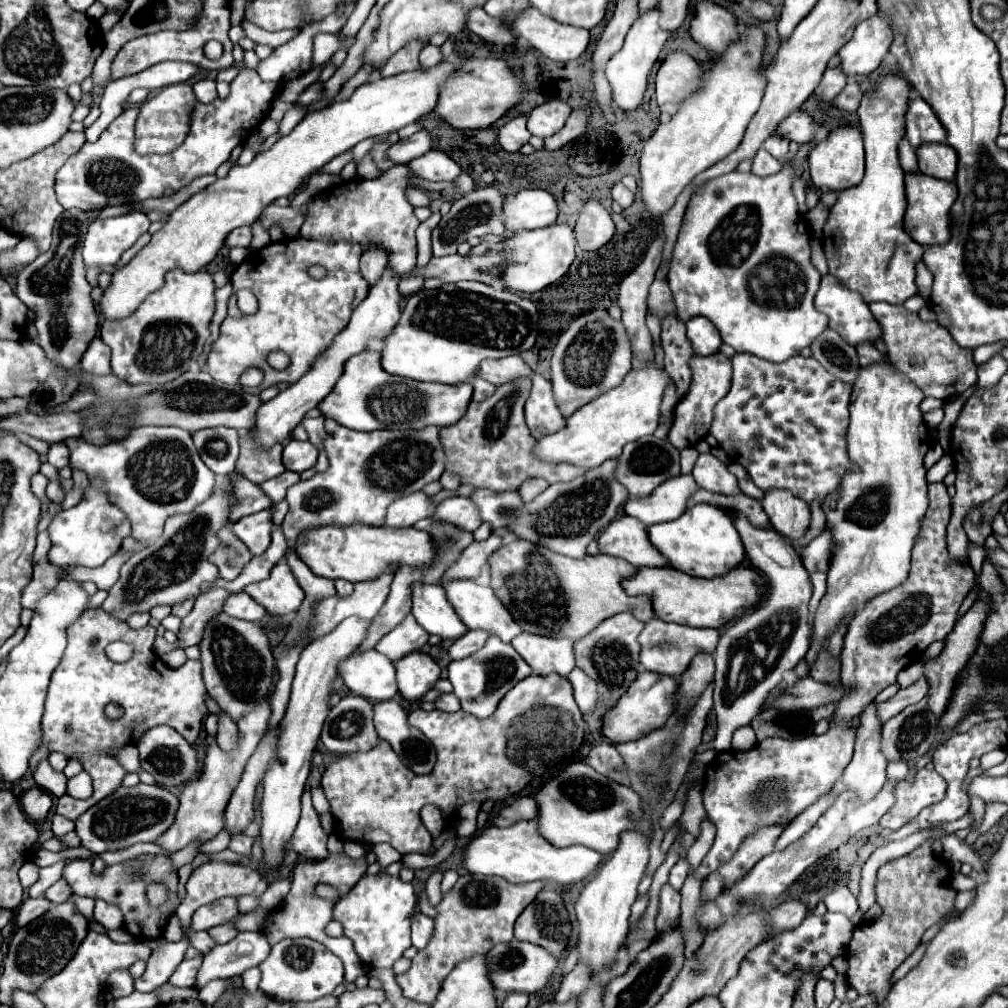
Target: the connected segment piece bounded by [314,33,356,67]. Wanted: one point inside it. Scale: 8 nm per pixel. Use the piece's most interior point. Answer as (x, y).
(325, 45)

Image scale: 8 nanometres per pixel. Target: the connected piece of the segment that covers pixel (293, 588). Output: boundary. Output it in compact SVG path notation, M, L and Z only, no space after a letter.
M286 561L276 563L268 579L248 585L244 591L260 605L264 605L268 613L280 617L298 611L304 601L304 591Z

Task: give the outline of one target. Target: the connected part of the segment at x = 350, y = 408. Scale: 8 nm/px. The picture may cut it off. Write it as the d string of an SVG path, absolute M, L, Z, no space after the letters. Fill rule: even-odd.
M362 351L344 363L344 371L318 409L326 419L332 419L348 429L374 431L374 429L424 429L428 425L444 427L452 425L464 415L472 399L470 383L440 385L440 383L416 383L412 379L400 379L388 375L380 367L378 351Z

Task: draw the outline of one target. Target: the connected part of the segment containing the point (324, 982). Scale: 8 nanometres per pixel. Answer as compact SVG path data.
M284 939L276 943L258 967L262 971L260 989L268 997L280 1001L314 1001L334 993L334 989L344 981L342 961L322 943L312 939Z

